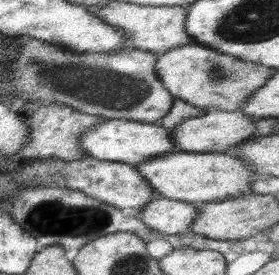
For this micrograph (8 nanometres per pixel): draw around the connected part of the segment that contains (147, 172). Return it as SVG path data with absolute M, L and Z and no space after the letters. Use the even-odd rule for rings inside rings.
M175 150L141 161L135 167L159 196L193 204L241 197L249 194L249 185L251 181L255 181L255 172L251 172L241 158L223 152L195 153Z

